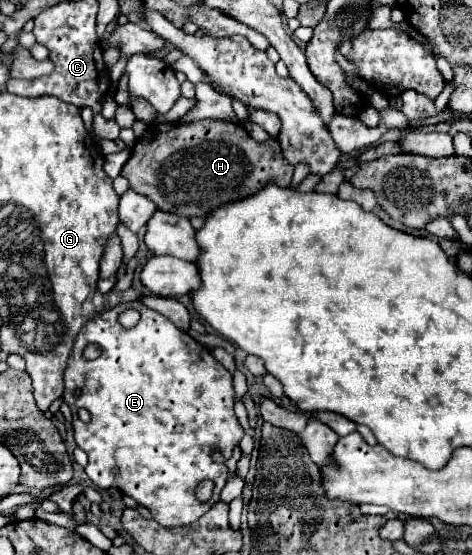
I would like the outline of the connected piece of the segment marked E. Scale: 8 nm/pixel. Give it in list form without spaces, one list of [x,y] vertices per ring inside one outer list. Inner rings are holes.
[[[127,302],[111,310],[99,312],[89,322],[85,322],[67,360],[63,402],[73,412],[75,442],[89,456],[85,472],[97,488],[119,488],[123,494],[135,498],[141,506],[145,506],[151,512],[153,520],[157,520],[163,526],[193,524],[215,502],[219,502],[219,492],[229,478],[229,470],[225,464],[217,464],[211,454],[221,452],[223,458],[231,458],[233,450],[239,446],[243,438],[243,428],[233,410],[233,378],[213,358],[209,348],[193,340],[187,332],[179,330],[163,314],[147,308],[141,302]],[[127,308],[135,308],[141,314],[139,324],[129,330],[117,322],[117,316]],[[91,342],[99,344],[101,356],[89,362],[81,356],[81,352]],[[75,388],[81,388],[79,398],[73,396]],[[79,408],[89,410],[91,422],[85,424],[77,418]],[[115,466],[121,470],[119,476],[113,476],[111,472]],[[205,478],[213,480],[215,488],[211,500],[199,502],[195,498],[195,486]]]

